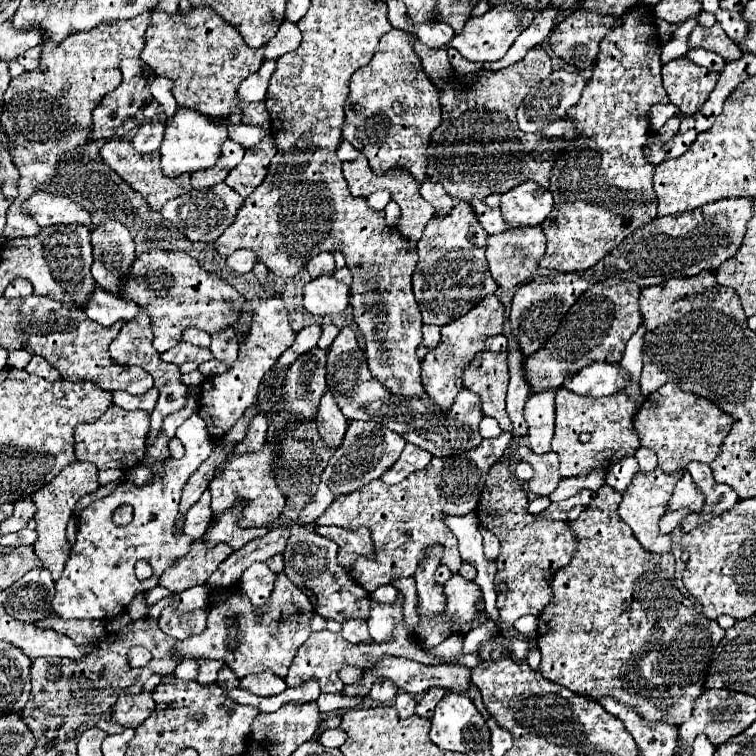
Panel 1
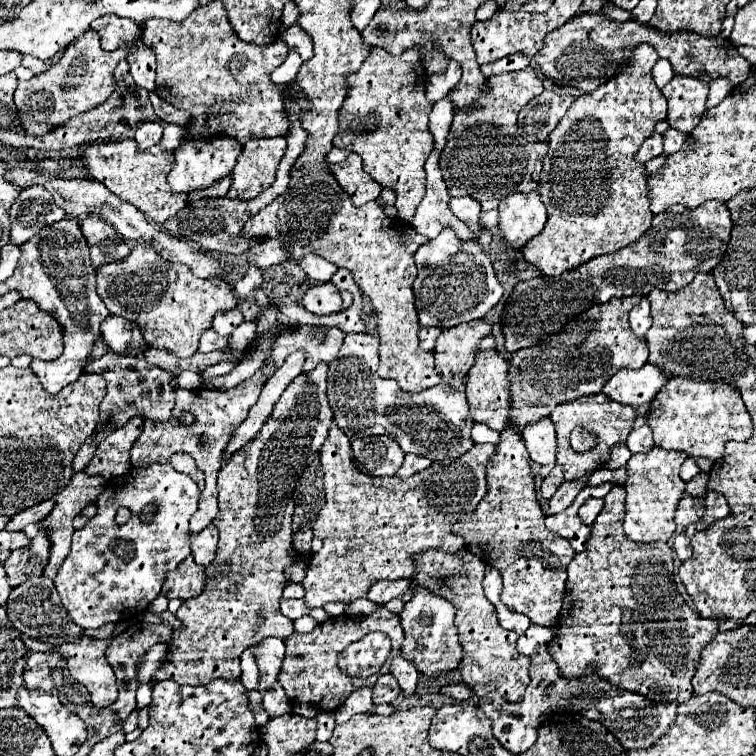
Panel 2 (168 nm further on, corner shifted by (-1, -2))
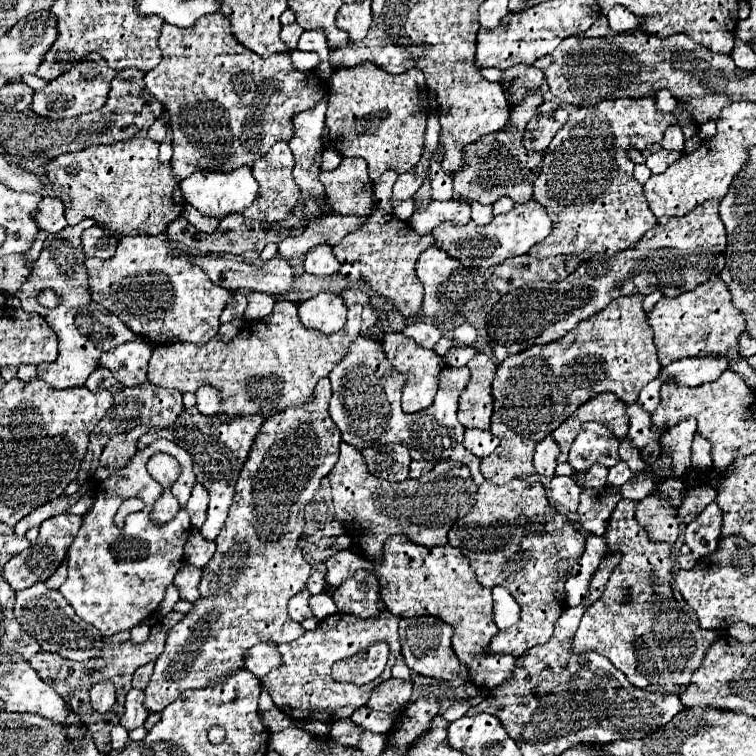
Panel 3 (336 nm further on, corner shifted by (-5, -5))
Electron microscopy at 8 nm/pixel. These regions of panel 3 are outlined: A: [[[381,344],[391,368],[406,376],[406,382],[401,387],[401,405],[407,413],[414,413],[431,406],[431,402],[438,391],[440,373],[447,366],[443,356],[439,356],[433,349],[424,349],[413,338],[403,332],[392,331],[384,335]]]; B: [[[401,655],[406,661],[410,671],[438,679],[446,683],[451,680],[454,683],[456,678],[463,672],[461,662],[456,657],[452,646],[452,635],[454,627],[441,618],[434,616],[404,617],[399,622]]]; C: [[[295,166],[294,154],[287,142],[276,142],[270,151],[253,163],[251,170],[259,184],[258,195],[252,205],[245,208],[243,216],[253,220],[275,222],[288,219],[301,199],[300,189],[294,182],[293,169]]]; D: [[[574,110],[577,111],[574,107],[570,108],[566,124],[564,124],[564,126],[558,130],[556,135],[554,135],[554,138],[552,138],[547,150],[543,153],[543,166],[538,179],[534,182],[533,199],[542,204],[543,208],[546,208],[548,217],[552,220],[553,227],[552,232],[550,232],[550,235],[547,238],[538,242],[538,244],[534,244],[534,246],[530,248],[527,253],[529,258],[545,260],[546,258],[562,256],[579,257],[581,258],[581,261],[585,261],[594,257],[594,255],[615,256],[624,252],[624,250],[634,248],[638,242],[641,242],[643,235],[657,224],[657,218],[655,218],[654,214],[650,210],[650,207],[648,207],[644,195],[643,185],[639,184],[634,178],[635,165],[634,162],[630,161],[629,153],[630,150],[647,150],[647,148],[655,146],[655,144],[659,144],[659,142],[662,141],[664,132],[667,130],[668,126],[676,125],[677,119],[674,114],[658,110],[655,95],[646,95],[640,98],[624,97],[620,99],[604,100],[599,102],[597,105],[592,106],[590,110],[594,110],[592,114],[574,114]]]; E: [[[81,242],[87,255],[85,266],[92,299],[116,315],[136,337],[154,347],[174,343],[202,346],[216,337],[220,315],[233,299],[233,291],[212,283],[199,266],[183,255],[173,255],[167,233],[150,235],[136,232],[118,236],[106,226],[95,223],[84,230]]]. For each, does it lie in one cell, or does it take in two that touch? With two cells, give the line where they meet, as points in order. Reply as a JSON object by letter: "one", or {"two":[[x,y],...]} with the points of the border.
{"A":"one","B":"one","C":"one","D":"one","E":{"two":[[120,236],[115,251],[109,257],[105,259],[96,256],[87,257]]}}

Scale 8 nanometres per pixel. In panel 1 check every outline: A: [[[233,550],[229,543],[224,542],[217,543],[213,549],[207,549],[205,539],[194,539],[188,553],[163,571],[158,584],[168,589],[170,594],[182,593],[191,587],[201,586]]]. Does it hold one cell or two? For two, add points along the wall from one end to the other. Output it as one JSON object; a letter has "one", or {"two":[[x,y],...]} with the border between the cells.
{"A":"one"}

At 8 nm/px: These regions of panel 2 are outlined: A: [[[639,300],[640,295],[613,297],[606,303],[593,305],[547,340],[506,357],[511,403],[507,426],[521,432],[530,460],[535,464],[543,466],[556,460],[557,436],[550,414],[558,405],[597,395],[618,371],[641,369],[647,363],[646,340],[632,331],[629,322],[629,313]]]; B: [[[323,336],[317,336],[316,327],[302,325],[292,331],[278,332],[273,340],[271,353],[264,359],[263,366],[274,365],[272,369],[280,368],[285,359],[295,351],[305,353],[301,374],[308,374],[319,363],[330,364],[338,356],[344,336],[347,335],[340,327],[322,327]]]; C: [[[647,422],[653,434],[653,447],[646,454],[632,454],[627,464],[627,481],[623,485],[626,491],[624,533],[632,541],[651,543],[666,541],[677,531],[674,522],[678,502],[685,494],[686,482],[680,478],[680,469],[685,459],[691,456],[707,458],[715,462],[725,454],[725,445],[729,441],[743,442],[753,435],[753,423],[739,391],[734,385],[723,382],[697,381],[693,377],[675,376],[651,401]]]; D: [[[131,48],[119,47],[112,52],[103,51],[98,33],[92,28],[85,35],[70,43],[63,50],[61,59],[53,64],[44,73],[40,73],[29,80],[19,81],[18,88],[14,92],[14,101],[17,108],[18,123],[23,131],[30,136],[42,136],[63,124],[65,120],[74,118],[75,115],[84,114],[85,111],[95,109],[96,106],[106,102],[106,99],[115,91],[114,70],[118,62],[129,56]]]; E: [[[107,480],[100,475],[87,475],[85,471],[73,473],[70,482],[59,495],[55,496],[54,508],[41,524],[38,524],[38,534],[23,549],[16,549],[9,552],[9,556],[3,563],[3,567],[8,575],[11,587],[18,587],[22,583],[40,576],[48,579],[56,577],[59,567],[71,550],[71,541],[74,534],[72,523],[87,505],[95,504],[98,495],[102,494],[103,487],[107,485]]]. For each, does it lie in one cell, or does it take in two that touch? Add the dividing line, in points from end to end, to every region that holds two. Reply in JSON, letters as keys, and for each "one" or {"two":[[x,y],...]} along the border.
{"A":{"two":[[549,417],[544,416],[536,422],[529,424],[521,432]]},"B":"one","C":{"two":[[655,446],[657,445],[667,450],[677,450],[688,456]]},"D":"one","E":{"two":[[40,524],[47,529],[50,542],[49,558],[43,568],[43,575]]}}

